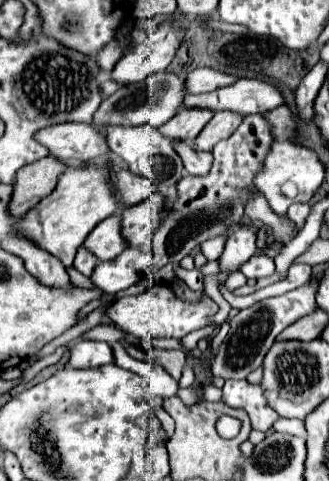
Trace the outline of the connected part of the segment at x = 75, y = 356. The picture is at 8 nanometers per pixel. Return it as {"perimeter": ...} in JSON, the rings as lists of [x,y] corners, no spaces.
{"perimeter":[[[76,341],[70,351],[68,365],[74,369],[100,367],[112,361],[112,347],[102,341]]]}

